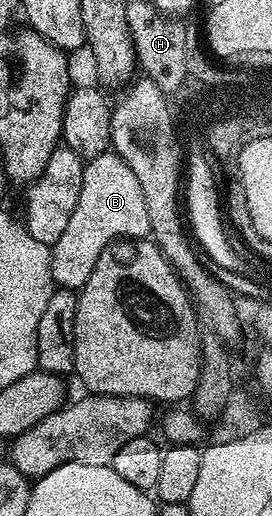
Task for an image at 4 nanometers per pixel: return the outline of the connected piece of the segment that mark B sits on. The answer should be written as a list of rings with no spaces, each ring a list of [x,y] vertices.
[[[106,152],[88,159],[83,172],[83,184],[79,188],[79,200],[75,204],[75,212],[71,212],[71,221],[67,223],[63,236],[51,247],[49,259],[54,283],[60,289],[80,291],[87,284],[91,272],[95,272],[95,260],[111,243],[118,240],[145,240],[149,238],[149,221],[147,220],[147,204],[143,200],[143,188],[139,188],[139,179],[135,172],[118,154]]]

